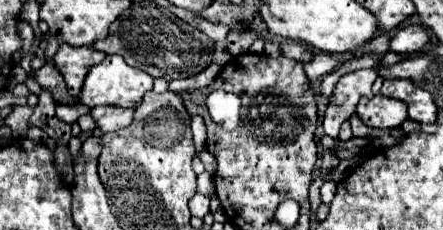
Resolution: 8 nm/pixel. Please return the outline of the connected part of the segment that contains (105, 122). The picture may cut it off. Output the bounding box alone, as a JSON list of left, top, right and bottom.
[91,107,135,131]

